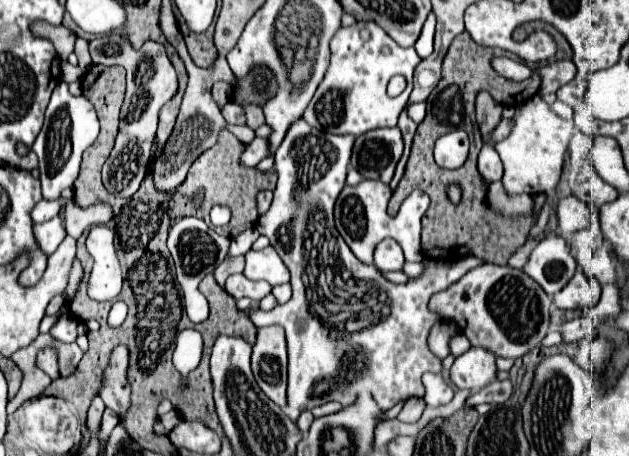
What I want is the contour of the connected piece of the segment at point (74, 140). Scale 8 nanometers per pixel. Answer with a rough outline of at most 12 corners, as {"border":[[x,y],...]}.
{"border":[[52,96],[32,150],[42,194],[60,198],[98,136],[84,96]]}

